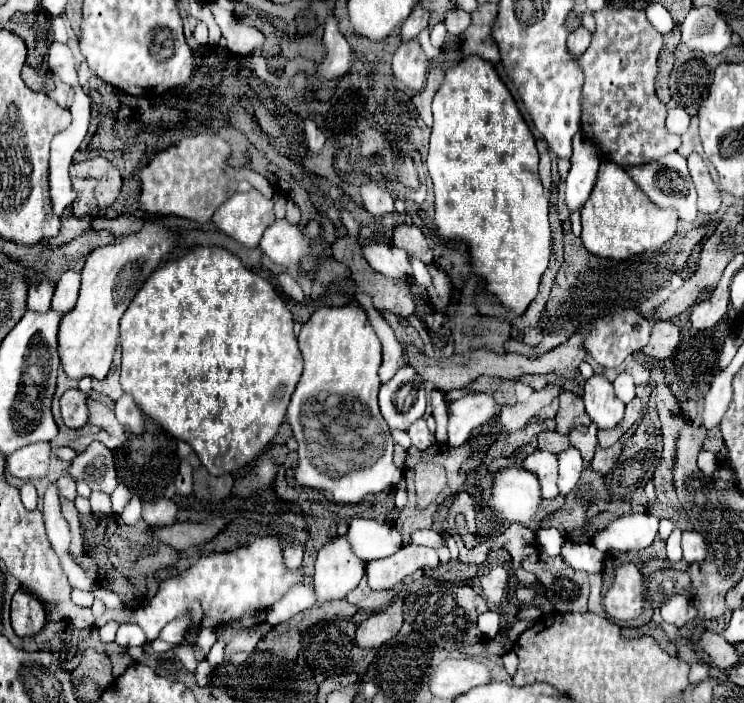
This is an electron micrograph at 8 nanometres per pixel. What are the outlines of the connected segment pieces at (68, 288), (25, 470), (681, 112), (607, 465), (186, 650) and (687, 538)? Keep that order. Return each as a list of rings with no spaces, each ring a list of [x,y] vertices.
[[[66,270],[56,284],[52,308],[58,310],[60,314],[66,314],[66,310],[72,310],[78,296],[78,286],[80,286],[80,274],[74,270]]]
[[[48,442],[30,444],[6,456],[6,472],[22,480],[42,478],[48,472],[48,460],[52,458],[52,454],[54,448]]]
[[[672,108],[668,110],[668,116],[666,116],[666,130],[670,134],[684,134],[690,126],[690,116],[686,114],[684,108]]]
[[[616,442],[614,446],[610,446],[610,448],[596,448],[596,454],[594,454],[594,458],[592,458],[592,462],[590,462],[590,466],[594,468],[594,470],[598,470],[600,474],[608,474],[612,468],[614,468],[614,464],[616,464],[616,460],[620,458],[620,454],[622,454],[622,442]]]
[[[182,642],[174,648],[174,652],[178,654],[178,658],[184,662],[184,666],[190,670],[190,672],[196,672],[196,660],[194,660],[194,654],[192,654],[192,646],[188,642]]]
[[[690,530],[690,532],[684,532],[682,534],[682,550],[684,550],[684,560],[688,564],[694,564],[694,562],[702,562],[706,558],[706,542],[704,538]]]

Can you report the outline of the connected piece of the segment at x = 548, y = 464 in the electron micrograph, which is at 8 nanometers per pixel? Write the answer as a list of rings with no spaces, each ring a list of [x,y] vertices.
[[[536,450],[524,460],[522,466],[526,466],[526,470],[532,470],[534,474],[538,474],[544,498],[558,496],[558,486],[556,486],[556,480],[558,480],[558,456],[556,454],[548,452],[548,450]]]

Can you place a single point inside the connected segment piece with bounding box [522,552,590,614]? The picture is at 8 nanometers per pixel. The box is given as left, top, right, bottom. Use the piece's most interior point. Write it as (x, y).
(566, 588)

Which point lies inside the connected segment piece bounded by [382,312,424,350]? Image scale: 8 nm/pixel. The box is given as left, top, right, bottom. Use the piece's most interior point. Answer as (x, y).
(404, 332)

